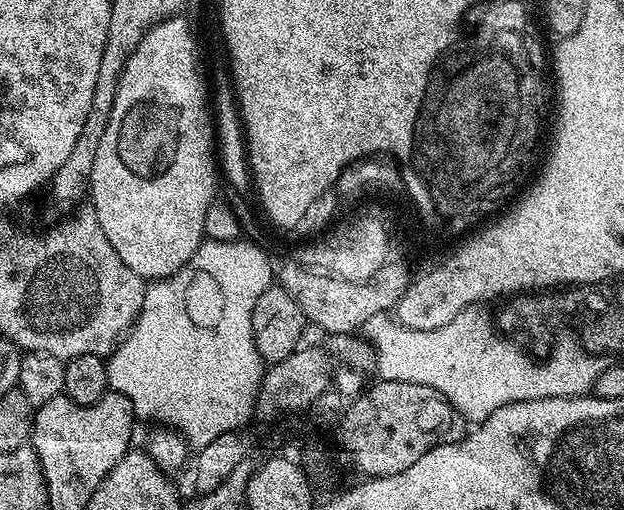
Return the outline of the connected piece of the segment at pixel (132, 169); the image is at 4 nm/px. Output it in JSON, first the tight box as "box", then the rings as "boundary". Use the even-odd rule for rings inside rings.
{"box":[89,80,217,280],"boundary":[[[189,80],[187,88],[165,94],[163,106],[145,106],[145,92],[141,100],[135,100],[131,90],[123,92],[121,98],[113,100],[104,136],[97,146],[89,183],[90,205],[117,256],[145,280],[162,280],[177,273],[205,242],[205,212],[217,198],[215,123],[206,88],[205,80]],[[153,114],[163,120],[153,122]]]}

